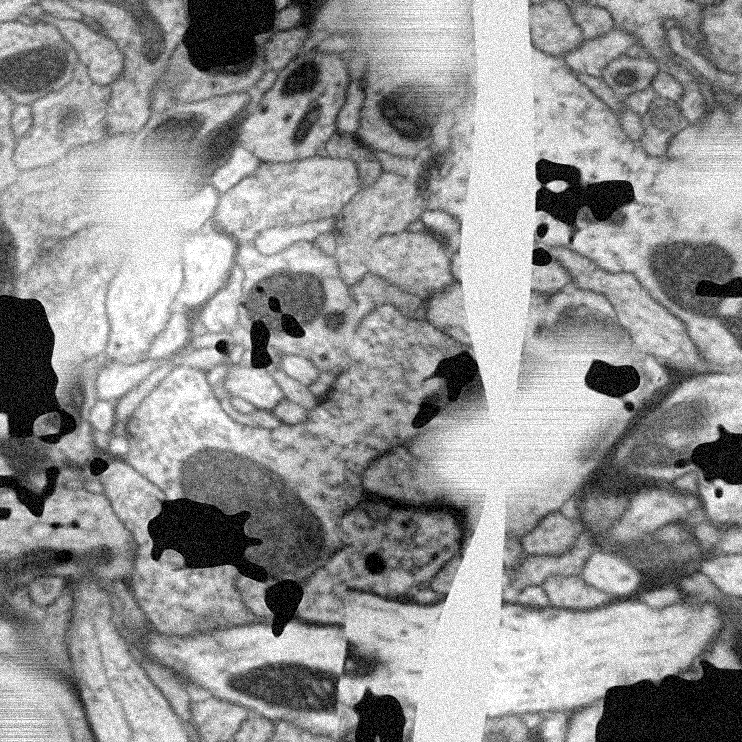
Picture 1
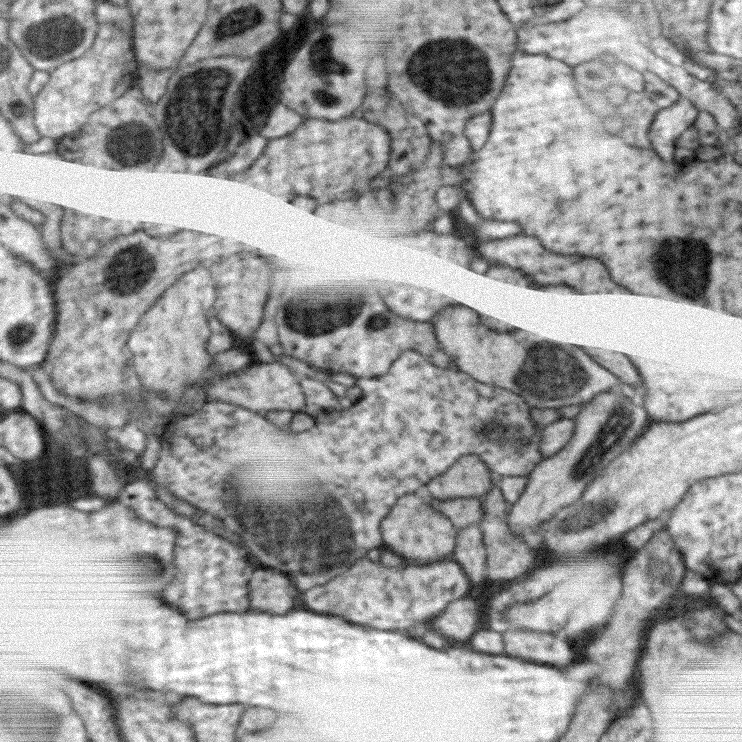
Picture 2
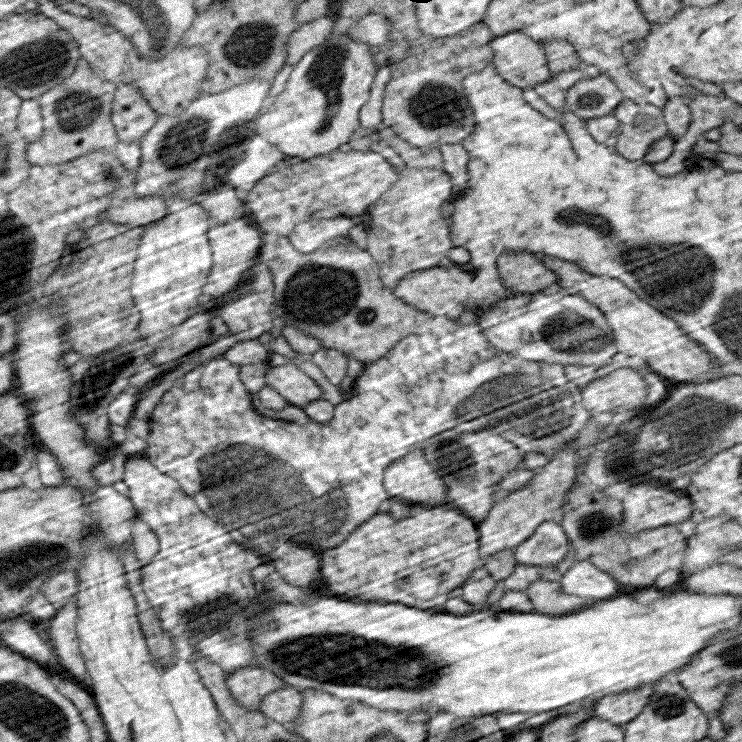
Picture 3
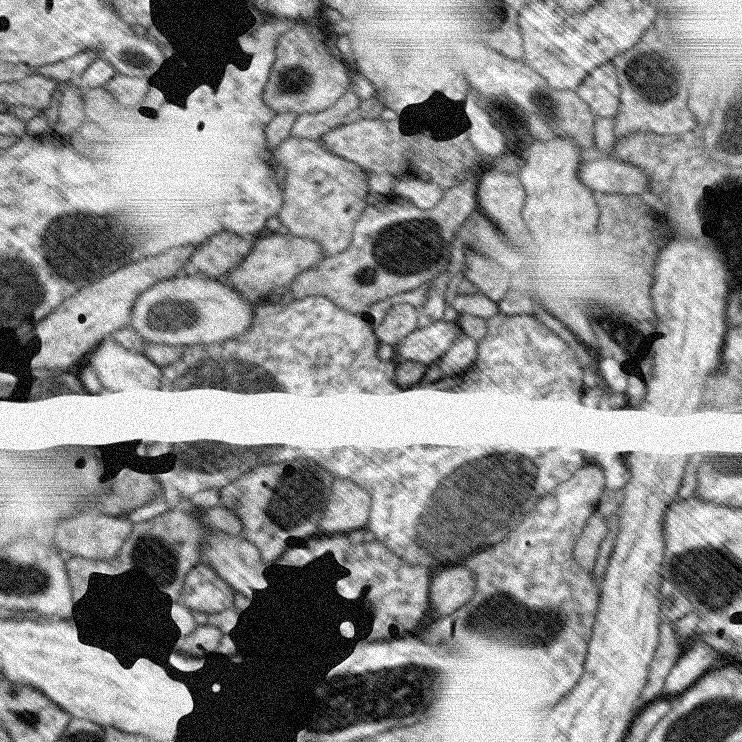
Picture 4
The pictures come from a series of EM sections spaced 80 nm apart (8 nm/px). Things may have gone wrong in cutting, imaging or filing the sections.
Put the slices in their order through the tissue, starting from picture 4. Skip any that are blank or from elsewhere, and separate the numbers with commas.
4, 3, 1, 2

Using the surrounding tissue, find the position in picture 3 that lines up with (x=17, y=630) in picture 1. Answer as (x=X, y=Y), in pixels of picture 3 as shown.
(x=32, y=626)

